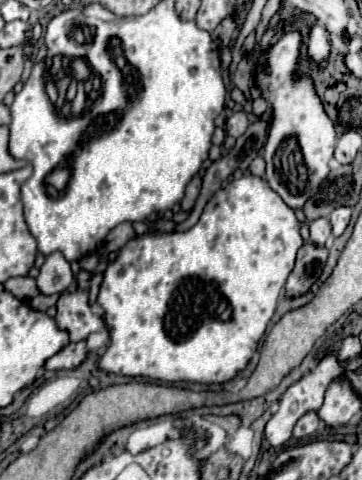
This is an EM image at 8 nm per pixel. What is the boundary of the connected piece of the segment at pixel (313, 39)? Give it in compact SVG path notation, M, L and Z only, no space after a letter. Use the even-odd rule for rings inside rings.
M312 24L310 32L308 32L308 40L306 40L306 56L310 60L318 62L320 66L324 66L326 58L328 58L328 52L330 52L328 32L322 26Z

